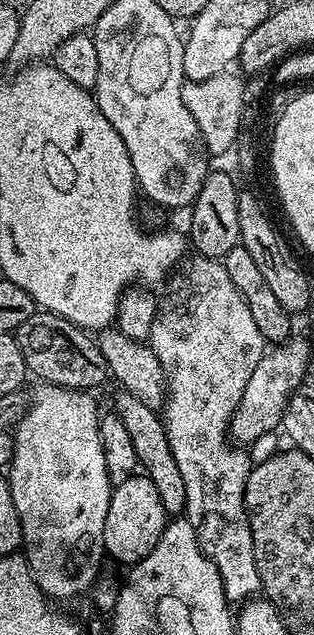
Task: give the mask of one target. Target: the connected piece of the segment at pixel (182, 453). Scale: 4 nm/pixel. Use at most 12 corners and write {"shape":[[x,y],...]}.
{"shape":[[187,255],[148,343],[184,518],[227,600],[262,587],[227,433],[264,341],[222,260]]}

